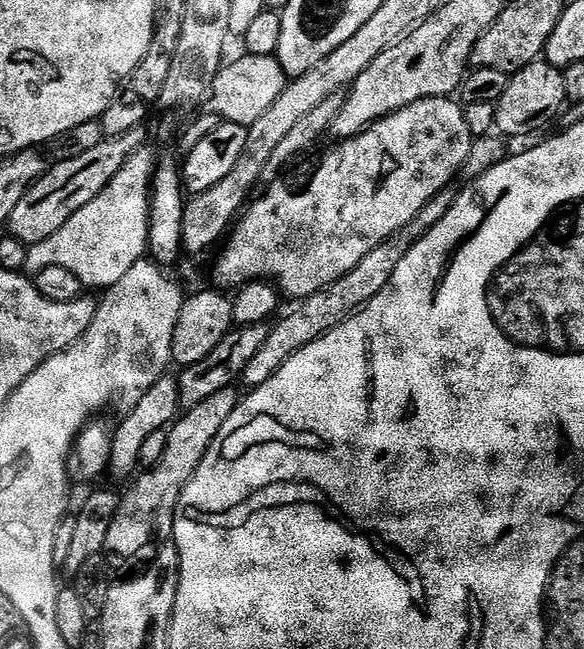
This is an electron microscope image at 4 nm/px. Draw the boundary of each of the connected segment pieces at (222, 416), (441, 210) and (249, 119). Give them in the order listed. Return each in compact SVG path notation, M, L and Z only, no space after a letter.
M235 387L218 390L218 394L206 398L206 402L198 402L198 406L187 409L167 429L168 441L162 458L154 467L141 471L131 481L132 489L120 496L114 522L110 522L110 530L106 534L104 552L109 557L117 556L120 560L136 560L139 556L148 555L151 557L158 546L172 540L172 527L180 496L198 470L202 458L206 458L208 447L214 438L218 438L218 430L222 430L222 426L226 426L226 418L234 414L238 403L236 391Z
M448 190L439 192L430 202L426 202L426 206L422 206L420 213L402 231L395 232L389 240L374 246L374 250L370 250L370 254L366 254L366 258L362 258L362 262L358 262L358 266L354 266L354 270L350 270L350 274L338 278L338 282L334 282L329 288L322 289L318 294L307 296L305 300L299 301L293 307L296 309L289 316L282 317L280 321L277 319L269 327L266 343L258 349L258 354L254 354L254 359L247 364L242 377L243 383L248 383L249 389L262 386L267 380L274 378L274 374L278 374L278 370L286 362L290 362L290 358L294 354L298 354L298 350L310 346L310 342L322 338L338 325L345 324L361 308L365 308L374 297L382 294L386 282L390 282L390 278L394 278L394 270L397 268L398 262L402 262L402 258L406 258L409 250L431 228L438 226L438 222L442 222L442 218L446 218L446 210L452 205L454 199L453 193L450 193L451 191Z
M247 54L241 55L241 57L234 62L229 61L220 69L218 78L215 79L215 84L212 87L212 92L202 105L202 110L205 115L216 116L225 123L248 127L262 118L263 114L266 114L270 106L274 104L275 99L282 94L282 90L288 83L288 75L275 57L250 56Z

